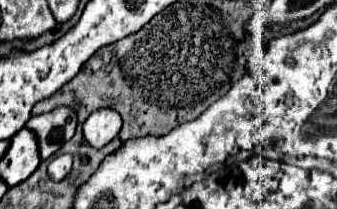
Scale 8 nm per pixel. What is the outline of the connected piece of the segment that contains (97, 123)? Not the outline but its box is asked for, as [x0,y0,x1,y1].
[82,109,122,149]

